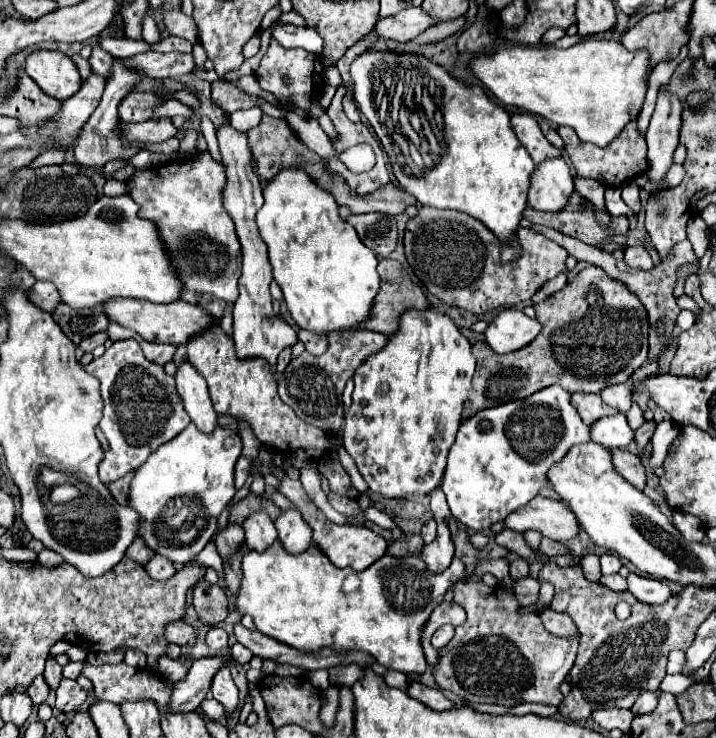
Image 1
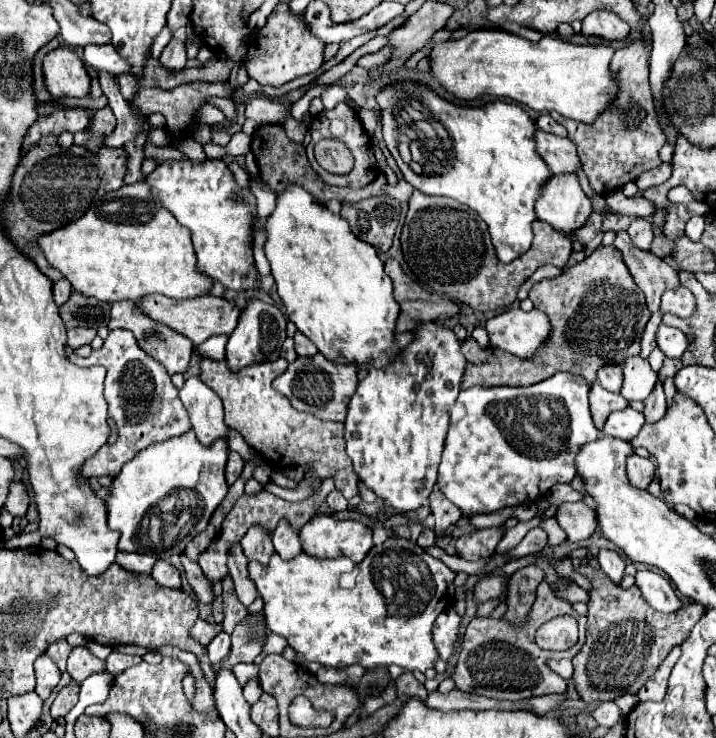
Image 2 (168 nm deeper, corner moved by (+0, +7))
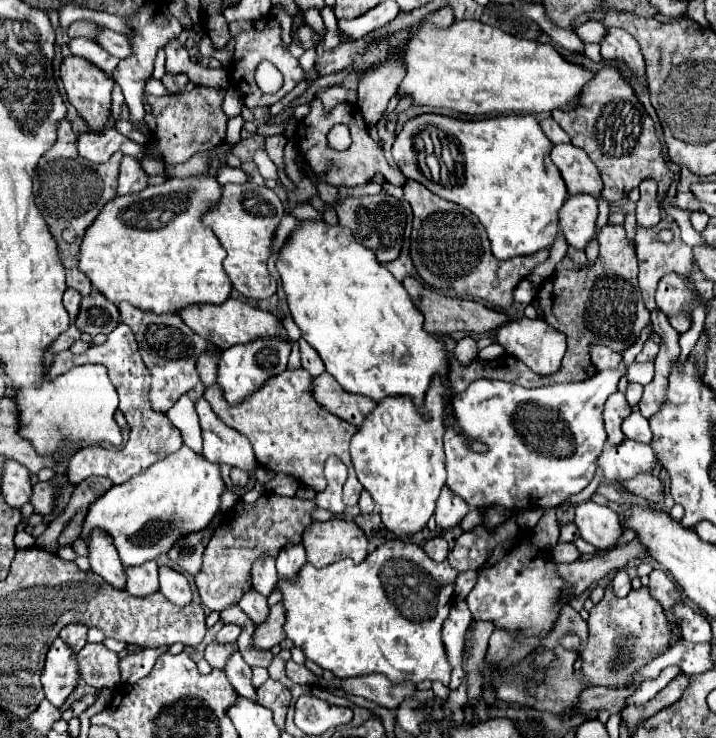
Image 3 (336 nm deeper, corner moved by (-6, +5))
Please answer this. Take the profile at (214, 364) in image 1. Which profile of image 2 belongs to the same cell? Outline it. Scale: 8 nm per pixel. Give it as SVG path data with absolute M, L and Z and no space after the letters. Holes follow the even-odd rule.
M209 358L201 360L201 380L221 398L223 408L225 408L225 424L233 430L237 430L245 442L249 446L253 446L255 452L263 454L263 458L267 460L269 466L273 468L285 468L285 466L301 466L305 470L305 474L311 476L311 480L323 480L327 476L335 478L337 490L349 500L353 496L357 496L357 476L353 476L353 466L349 464L349 456L345 456L345 440L343 440L343 422L323 422L307 412L299 412L295 410L289 400L279 394L277 390L273 390L271 382L283 374L287 370L287 360L277 358L275 362L269 364L255 364L249 368L243 368L241 372L229 372L225 362L215 362Z

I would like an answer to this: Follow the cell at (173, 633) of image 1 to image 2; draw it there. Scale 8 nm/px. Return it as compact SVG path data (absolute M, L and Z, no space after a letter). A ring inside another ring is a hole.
M197 620L195 626L191 628L191 634L195 636L195 640L199 640L203 646L207 646L219 632L223 632L221 624L209 624L205 620Z

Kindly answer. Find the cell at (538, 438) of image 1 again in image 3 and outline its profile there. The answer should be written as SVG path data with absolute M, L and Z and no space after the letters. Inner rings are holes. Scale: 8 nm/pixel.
M621 362L617 370L597 372L581 382L563 382L531 390L503 380L475 380L465 392L451 398L453 428L447 428L443 436L447 486L475 510L503 506L519 512L523 508L551 508L563 504L567 496L581 492L595 476L595 460L607 440L601 418L603 404L609 394L617 392L617 382L623 374L625 364ZM473 442L483 444L485 452L471 450Z

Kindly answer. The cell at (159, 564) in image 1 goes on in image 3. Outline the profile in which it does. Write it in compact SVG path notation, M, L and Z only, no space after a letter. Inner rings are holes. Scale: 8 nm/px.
M169 566L159 568L159 590L177 606L185 606L191 602L191 588L187 578Z

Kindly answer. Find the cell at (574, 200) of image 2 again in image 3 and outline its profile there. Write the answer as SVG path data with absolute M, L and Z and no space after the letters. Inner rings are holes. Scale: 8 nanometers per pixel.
M569 194L559 210L559 230L565 240L579 250L585 250L587 242L595 234L597 198L591 194Z

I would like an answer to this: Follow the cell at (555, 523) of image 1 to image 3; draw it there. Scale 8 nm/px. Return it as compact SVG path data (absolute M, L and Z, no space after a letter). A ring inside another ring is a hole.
M581 502L575 510L575 526L579 536L593 544L597 550L609 550L621 536L621 520L619 516L595 502Z

